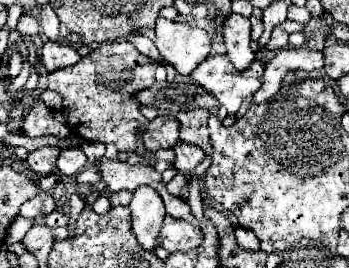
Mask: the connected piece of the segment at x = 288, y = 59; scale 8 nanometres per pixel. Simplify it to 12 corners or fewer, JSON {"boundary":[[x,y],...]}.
{"boundary":[[279,50],[265,68],[251,104],[267,102],[279,88],[283,72],[313,72],[323,66],[321,52]]}

